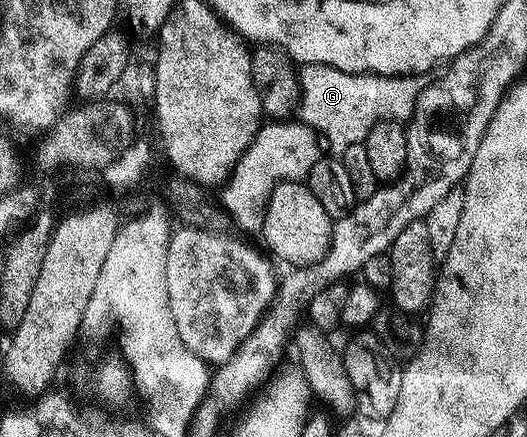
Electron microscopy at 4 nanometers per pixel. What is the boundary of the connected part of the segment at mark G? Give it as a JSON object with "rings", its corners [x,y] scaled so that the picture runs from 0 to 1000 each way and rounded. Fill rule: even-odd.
{"rings":[[[584,149],[571,160],[571,220],[569,263],[571,275],[590,291],[605,291],[617,277],[619,304],[634,323],[649,323],[651,334],[676,332],[693,325],[698,300],[717,277],[746,277],[740,259],[770,259],[770,249],[786,249],[778,233],[789,224],[789,199],[776,185],[770,172],[734,172],[715,162],[708,167],[662,167],[628,149]]]}

